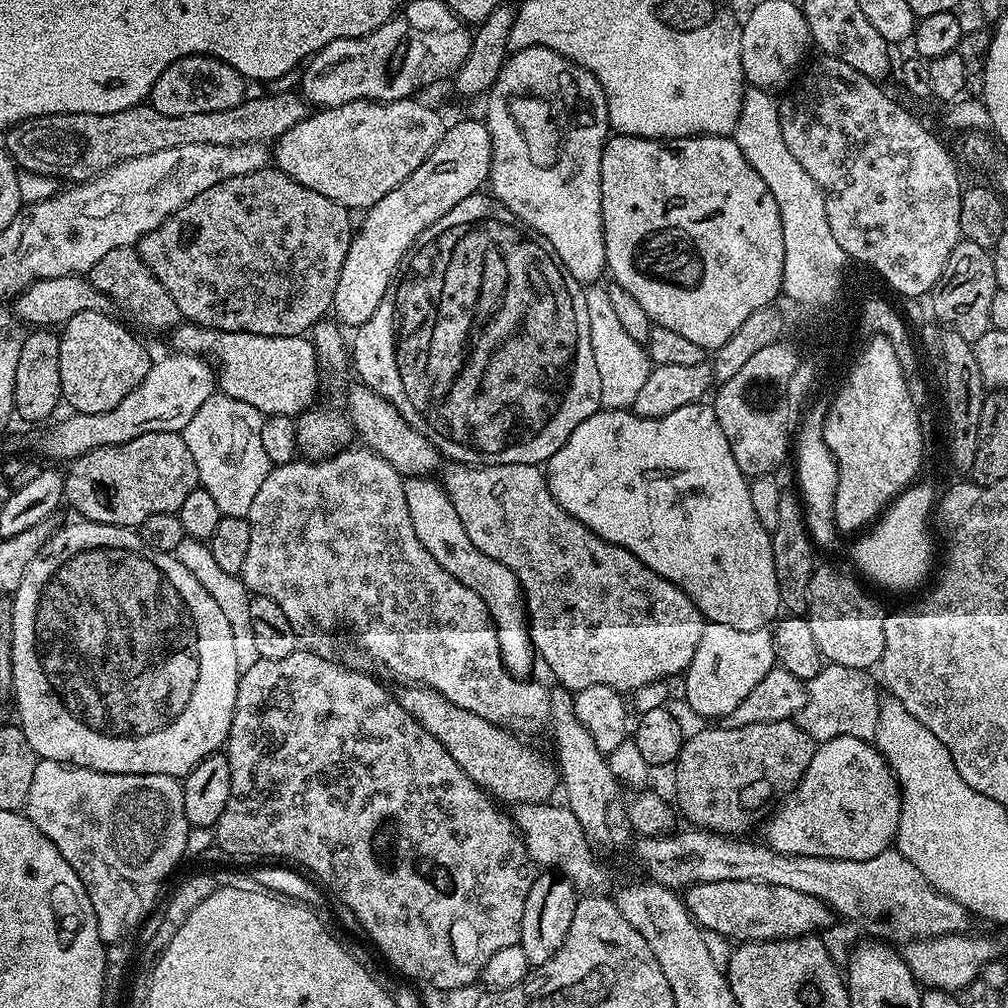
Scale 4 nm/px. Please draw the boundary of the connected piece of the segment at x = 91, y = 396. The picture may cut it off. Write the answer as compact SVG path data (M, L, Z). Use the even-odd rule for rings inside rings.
M83 312L74 314L59 333L60 337L60 373L62 374L62 396L69 404L69 409L85 412L86 414L102 414L114 410L130 390L134 390L146 378L152 369L153 357L148 357L148 352L106 312Z

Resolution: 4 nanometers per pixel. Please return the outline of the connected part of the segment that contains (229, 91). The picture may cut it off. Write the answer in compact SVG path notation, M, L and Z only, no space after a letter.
M187 56L166 66L166 70L158 74L158 82L154 82L150 93L150 103L158 114L171 116L221 112L238 106L246 99L244 87L246 81L234 66L213 56Z

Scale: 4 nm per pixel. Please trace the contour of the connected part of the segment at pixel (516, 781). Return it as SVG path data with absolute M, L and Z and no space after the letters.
M408 686L403 690L398 699L404 709L446 746L450 758L454 758L462 771L489 796L497 801L505 800L509 806L543 804L555 797L552 795L558 792L557 765L530 745L523 744L515 731L478 718L478 714L470 714L470 710L462 710L462 706L454 706L454 702L442 698L432 688Z

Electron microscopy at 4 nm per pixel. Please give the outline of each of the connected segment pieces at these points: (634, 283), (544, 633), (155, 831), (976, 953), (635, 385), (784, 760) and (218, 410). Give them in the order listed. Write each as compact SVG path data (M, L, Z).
M619 134L609 135L608 141L604 143L602 150L602 170L600 171L600 181L602 182L602 222L604 223L604 245L606 246L606 268L614 279L615 287L626 290L626 294L631 294L638 301L642 310L646 310L646 314L652 319L653 325L661 324L670 330L675 330L677 334L682 334L682 338L690 338L690 342L698 342L698 346L702 346L705 350L715 350L721 348L725 342L734 334L734 330L738 330L738 326L742 326L742 322L746 322L746 318L750 318L750 314L754 314L754 310L762 310L769 307L773 303L772 300L782 292L784 282L784 239L782 238L782 218L778 214L778 202L774 202L774 194L770 194L770 186L766 186L766 182L762 182L762 174L758 174L758 170L754 170L754 166L750 166L750 162L746 162L746 154L742 154L742 150L736 145L735 139L731 135L727 136L685 136L682 140L674 140L665 142L662 140L644 140L640 136L622 136Z
M463 462L452 464L444 472L444 488L446 499L458 510L458 518L462 518L462 526L466 534L470 534L470 542L482 550L490 558L502 562L502 566L509 568L520 583L520 591L524 593L524 606L528 613L528 633L532 639L532 647L539 659L544 660L546 667L552 671L555 683L561 688L567 688L575 694L586 690L586 686L610 686L621 694L629 694L635 688L644 688L655 680L664 680L667 676L679 677L687 672L690 662L694 658L694 650L698 650L698 642L702 642L702 630L705 618L698 610L694 601L674 582L662 578L650 566L646 566L630 550L617 544L608 544L598 534L594 534L582 522L575 520L550 494L547 475L534 464L481 464L469 466Z
M37 759L34 766L34 778L31 779L30 783L26 814L34 822L34 826L38 826L38 830L42 830L42 834L46 834L46 838L50 838L50 842L54 842L54 846L58 846L62 858L66 858L66 862L70 862L70 866L74 866L78 878L82 878L82 882L86 886L86 894L94 906L94 914L98 922L98 934L106 946L131 937L135 933L135 928L137 931L148 920L150 913L158 904L156 903L156 895L160 892L160 883L175 870L176 863L179 860L183 861L185 859L184 851L186 850L190 825L182 802L183 793L184 789L181 781L174 776L163 776L162 774L110 774L109 772L95 772L89 768L74 768L53 760Z
M973 934L934 936L931 940L909 940L903 945L902 957L912 976L925 989L959 993L977 983L980 971L991 960L997 959L996 944L986 937Z
M589 287L584 293L586 315L590 318L590 350L594 350L598 382L602 382L600 407L604 410L628 410L652 373L654 365L648 359L647 347L641 341L630 338L630 334L626 334L626 329L618 323L608 288L600 287Z
M792 720L727 727L704 728L685 739L674 761L675 803L679 815L681 812L692 823L689 825L697 829L717 834L748 834L760 819L765 819L764 807L771 800L783 801L800 785L818 744Z
M218 392L199 407L181 432L194 457L201 487L217 503L223 516L247 517L259 487L271 472L272 465L262 445L263 421L263 413L250 403Z

